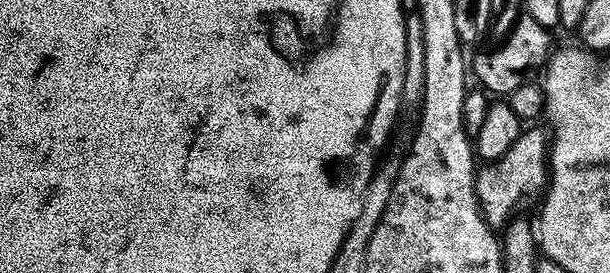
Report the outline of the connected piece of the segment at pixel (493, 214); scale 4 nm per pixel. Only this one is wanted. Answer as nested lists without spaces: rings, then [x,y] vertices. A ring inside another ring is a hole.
[[[538,127],[527,128],[516,143],[512,143],[508,155],[500,155],[500,159],[483,164],[477,170],[474,194],[482,206],[482,218],[495,231],[504,230],[515,220],[525,197],[534,197],[537,193],[539,196],[548,184],[548,133],[545,128],[534,128]]]

